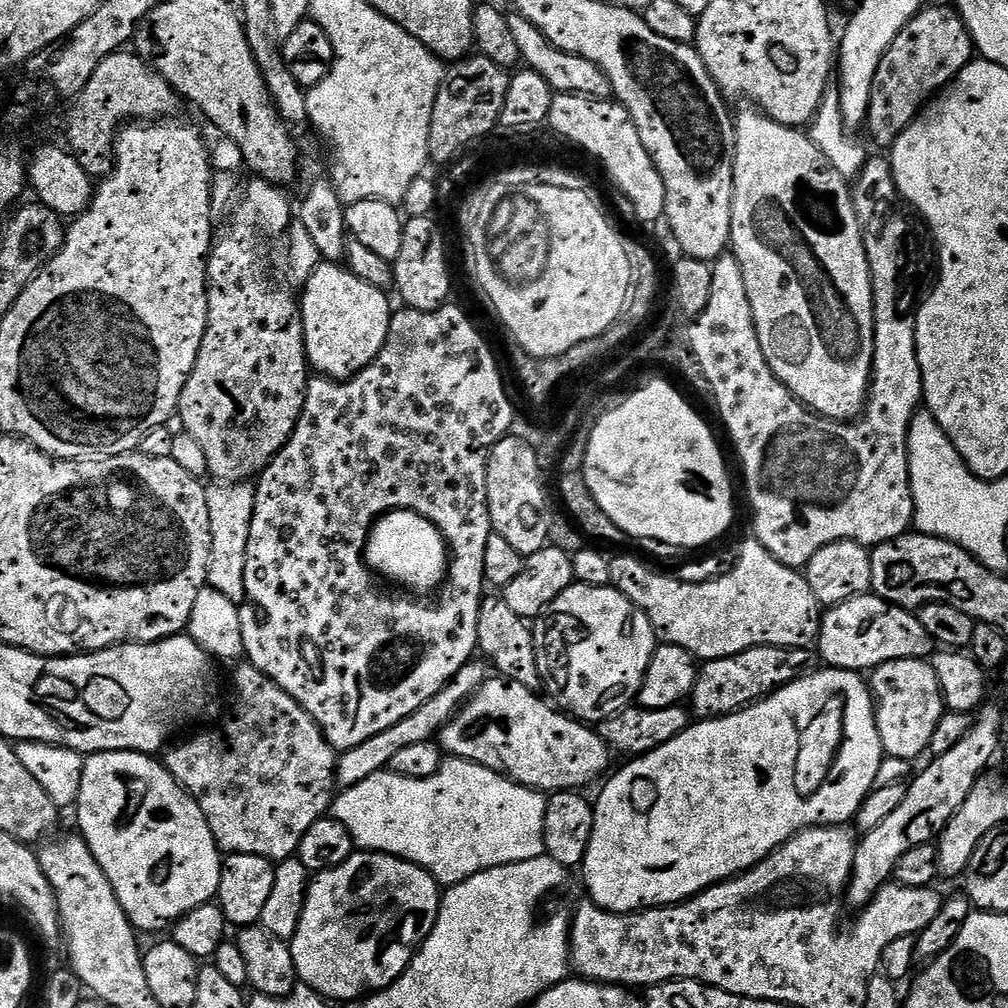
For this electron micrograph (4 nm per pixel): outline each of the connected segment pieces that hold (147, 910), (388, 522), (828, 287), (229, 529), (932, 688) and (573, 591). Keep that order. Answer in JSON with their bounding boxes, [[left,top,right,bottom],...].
[[74,752,222,932],[364,508,450,594],[731,106,874,422],[206,482,256,605],[870,660,945,761],[538,582,658,726]]

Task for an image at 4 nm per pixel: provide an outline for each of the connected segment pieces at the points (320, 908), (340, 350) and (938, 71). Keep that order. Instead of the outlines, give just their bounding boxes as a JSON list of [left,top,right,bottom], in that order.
[[290,850,441,1002],[299,262,394,380],[866,7,974,150]]

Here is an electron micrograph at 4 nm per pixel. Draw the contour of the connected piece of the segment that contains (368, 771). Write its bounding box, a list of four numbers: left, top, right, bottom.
[336,662,489,789]

